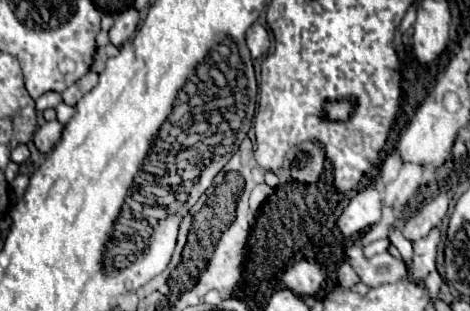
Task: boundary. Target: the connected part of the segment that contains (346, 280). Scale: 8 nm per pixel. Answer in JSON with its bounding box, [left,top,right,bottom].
[337,263,359,287]

